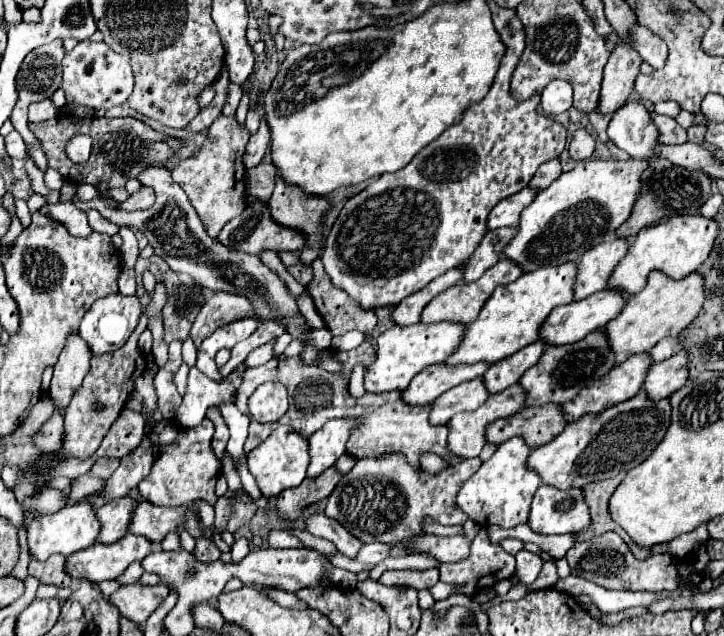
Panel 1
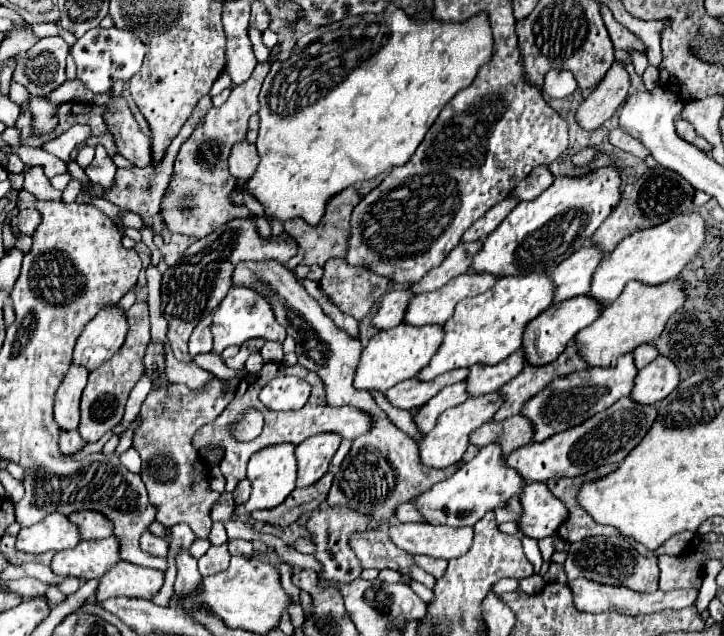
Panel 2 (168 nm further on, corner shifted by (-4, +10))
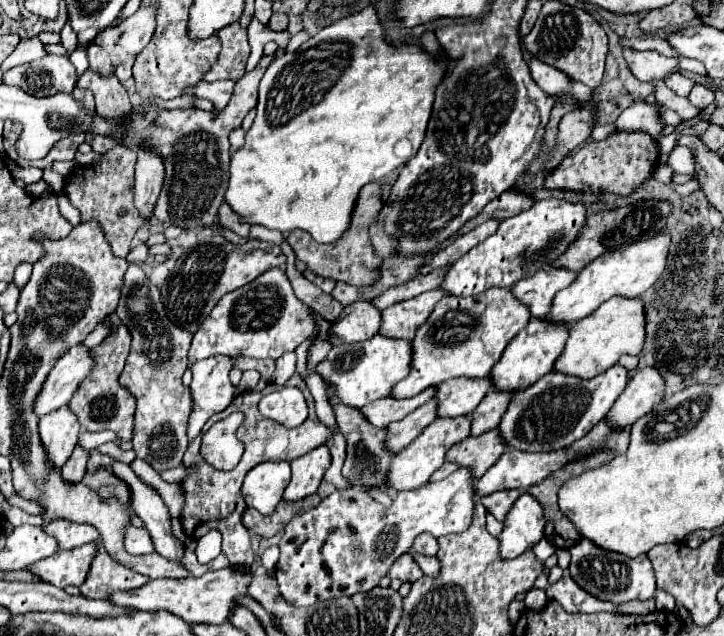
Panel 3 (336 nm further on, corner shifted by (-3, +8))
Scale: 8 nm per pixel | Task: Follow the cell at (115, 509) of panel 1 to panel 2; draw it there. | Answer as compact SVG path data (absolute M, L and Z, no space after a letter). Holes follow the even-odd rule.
M73 512L67 520L79 528L81 540L97 540L113 534L111 524L105 516L99 516L99 512Z

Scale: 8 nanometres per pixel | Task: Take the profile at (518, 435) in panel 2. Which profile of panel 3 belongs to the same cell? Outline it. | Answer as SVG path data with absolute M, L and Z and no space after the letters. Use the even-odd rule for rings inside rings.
M498 428L484 432L480 436L468 436L462 442L454 444L446 454L448 462L458 462L472 470L476 478L482 478L484 472L506 452L506 442L502 442L502 434Z

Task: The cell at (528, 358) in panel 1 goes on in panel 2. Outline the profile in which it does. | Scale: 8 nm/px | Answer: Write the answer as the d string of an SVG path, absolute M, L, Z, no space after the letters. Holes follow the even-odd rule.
M521 350L515 352L515 356L503 360L503 364L495 364L495 366L475 364L475 368L469 368L469 374L465 378L469 398L497 392L503 384L507 384L507 380L513 380L523 370L523 366L525 366L525 358Z

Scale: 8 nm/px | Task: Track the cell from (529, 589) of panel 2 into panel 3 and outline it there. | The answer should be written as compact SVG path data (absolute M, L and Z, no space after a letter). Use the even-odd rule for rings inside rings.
M532 588L532 590L526 592L526 600L524 600L526 608L530 608L530 610L542 610L546 606L546 602L548 602L548 598L546 598L544 590Z

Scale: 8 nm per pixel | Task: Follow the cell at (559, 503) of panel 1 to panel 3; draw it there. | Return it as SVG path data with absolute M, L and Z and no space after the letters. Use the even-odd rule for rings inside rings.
M520 494L520 498L510 508L504 530L500 534L500 556L516 558L524 550L532 548L544 538L546 520L542 518L542 506L532 494Z

